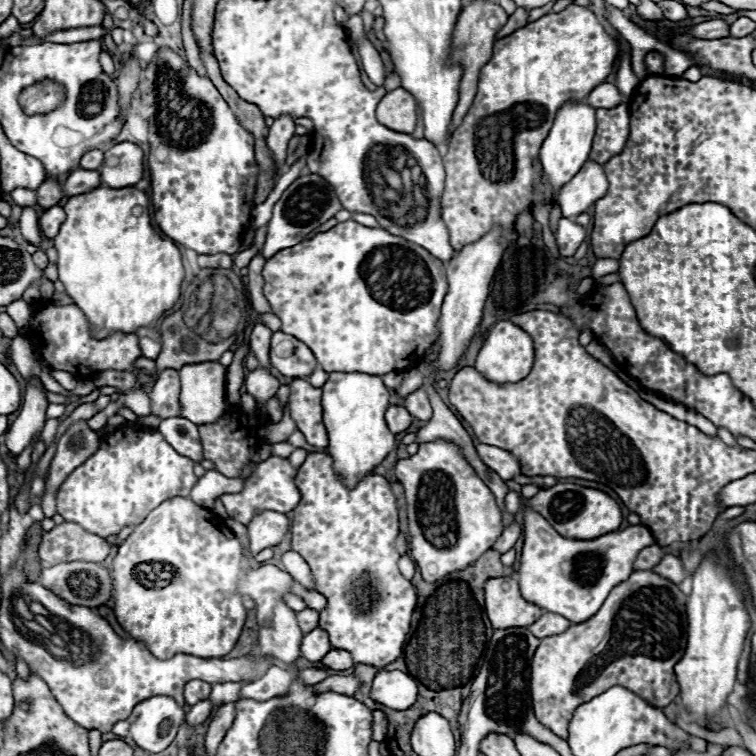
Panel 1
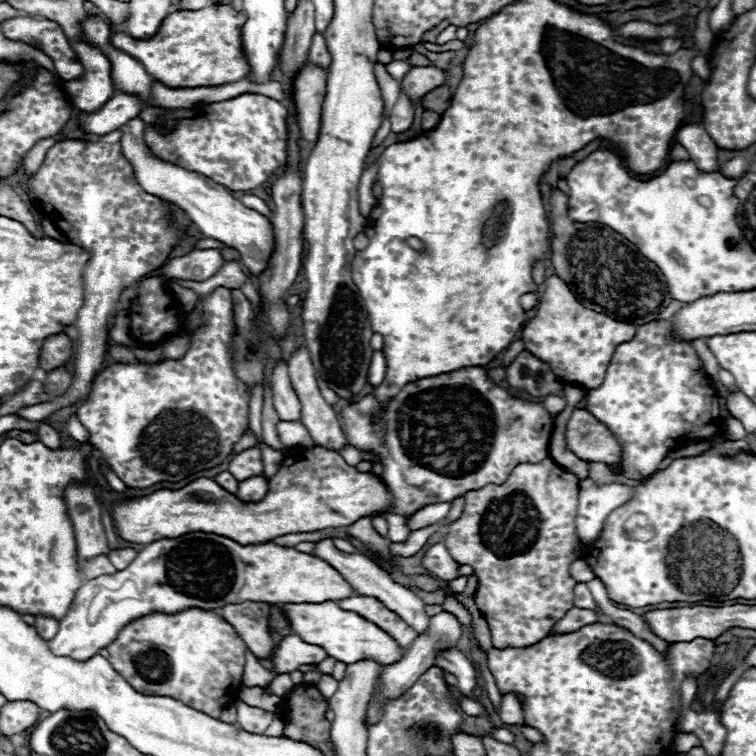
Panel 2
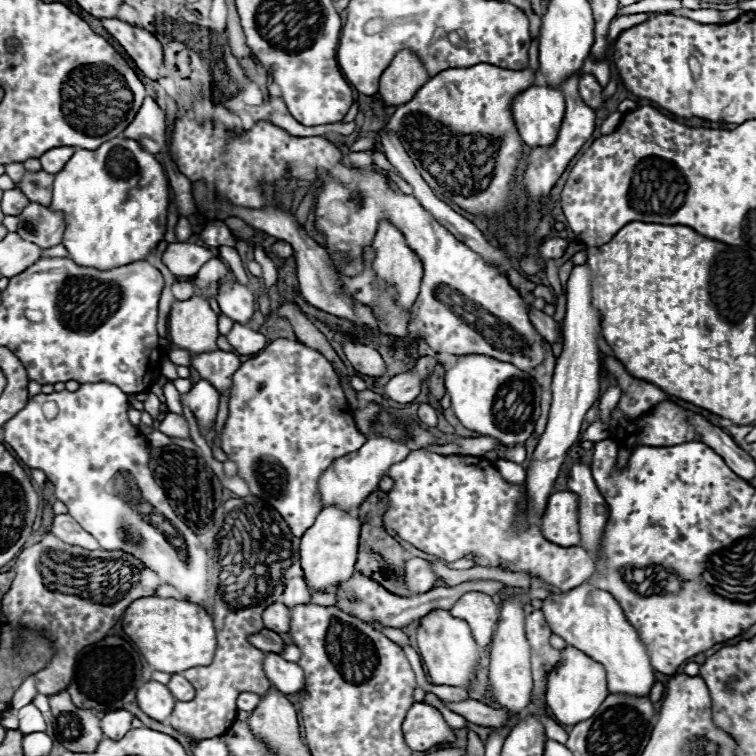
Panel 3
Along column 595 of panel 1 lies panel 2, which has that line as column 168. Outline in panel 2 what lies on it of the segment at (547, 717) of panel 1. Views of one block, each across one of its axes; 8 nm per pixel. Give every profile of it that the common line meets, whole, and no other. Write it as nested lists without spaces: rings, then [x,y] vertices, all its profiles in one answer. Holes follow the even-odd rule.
[[[190,608],[180,614],[152,614],[130,622],[108,646],[112,668],[146,696],[170,696],[212,718],[228,708],[240,692],[246,644],[234,628],[212,610]]]

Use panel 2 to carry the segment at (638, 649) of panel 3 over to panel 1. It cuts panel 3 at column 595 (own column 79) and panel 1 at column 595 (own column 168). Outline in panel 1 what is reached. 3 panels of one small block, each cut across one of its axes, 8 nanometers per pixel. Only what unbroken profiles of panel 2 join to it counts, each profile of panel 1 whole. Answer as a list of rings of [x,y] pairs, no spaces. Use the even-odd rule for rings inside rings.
[[[526,506],[524,512],[524,548],[522,548],[522,558],[520,558],[520,568],[518,568],[518,582],[520,582],[520,592],[524,596],[524,600],[564,616],[566,620],[570,620],[572,624],[580,624],[588,618],[592,618],[598,610],[600,604],[606,600],[608,592],[624,582],[630,574],[632,574],[632,560],[636,560],[636,552],[640,552],[640,548],[652,546],[656,540],[650,540],[650,530],[646,526],[630,526],[626,530],[618,530],[618,532],[608,532],[600,538],[594,540],[574,540],[574,538],[564,538],[560,536],[538,512],[534,512],[532,508]]]

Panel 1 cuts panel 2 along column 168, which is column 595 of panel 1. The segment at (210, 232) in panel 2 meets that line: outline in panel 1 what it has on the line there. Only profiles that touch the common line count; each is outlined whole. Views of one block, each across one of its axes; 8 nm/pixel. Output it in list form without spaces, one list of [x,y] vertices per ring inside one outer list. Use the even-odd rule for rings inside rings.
[[[588,160],[582,170],[560,188],[558,206],[566,218],[576,218],[586,212],[600,196],[608,192],[608,180],[600,164]]]

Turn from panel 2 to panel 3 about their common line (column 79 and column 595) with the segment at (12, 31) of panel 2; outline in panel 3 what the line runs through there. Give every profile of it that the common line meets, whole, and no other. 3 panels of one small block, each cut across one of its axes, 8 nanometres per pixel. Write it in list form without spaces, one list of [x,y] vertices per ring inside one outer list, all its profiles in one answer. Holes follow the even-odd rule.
[[[588,56],[580,68],[580,74],[584,72],[592,72],[592,76],[596,76],[596,80],[606,86],[608,84],[608,60],[600,58],[600,60],[592,60],[592,56]]]

